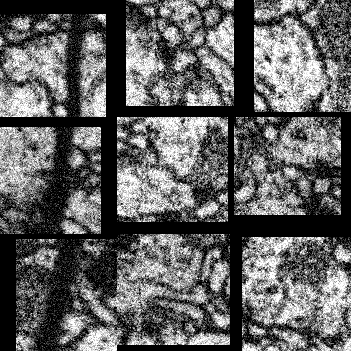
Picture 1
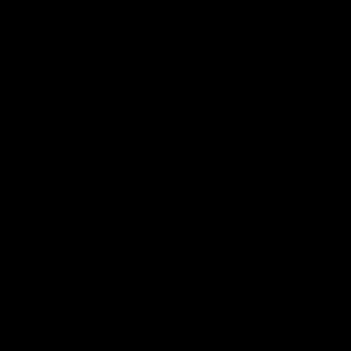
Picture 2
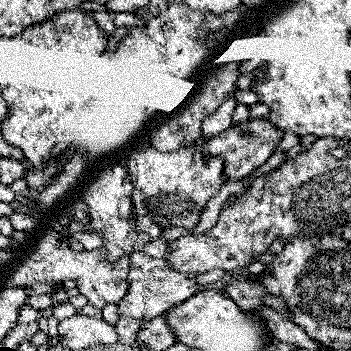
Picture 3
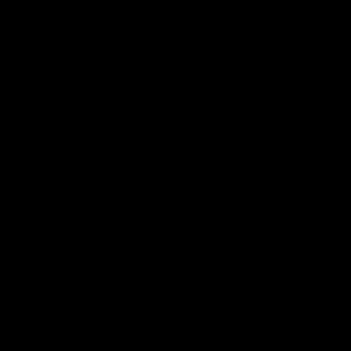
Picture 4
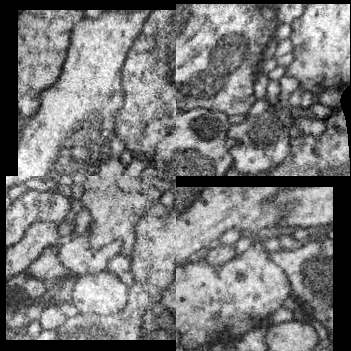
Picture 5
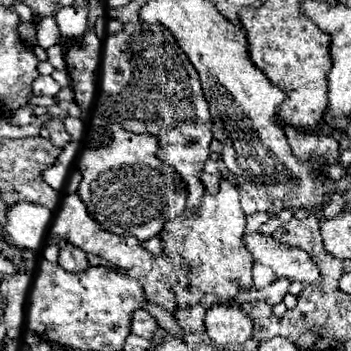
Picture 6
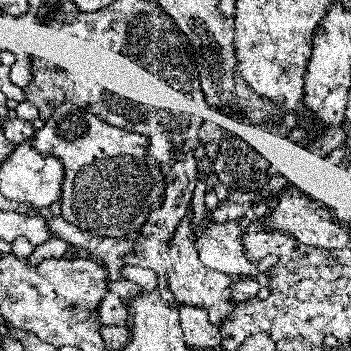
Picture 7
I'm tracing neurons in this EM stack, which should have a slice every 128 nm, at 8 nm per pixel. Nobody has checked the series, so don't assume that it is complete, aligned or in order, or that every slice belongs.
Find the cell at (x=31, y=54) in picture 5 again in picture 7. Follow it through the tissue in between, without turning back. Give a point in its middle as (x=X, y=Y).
(x=277, y=13)

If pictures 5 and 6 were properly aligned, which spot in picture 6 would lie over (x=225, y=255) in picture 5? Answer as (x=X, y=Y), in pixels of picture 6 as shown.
(x=75, y=268)

